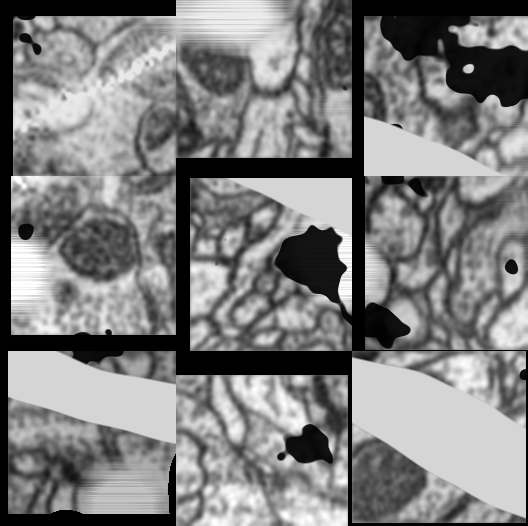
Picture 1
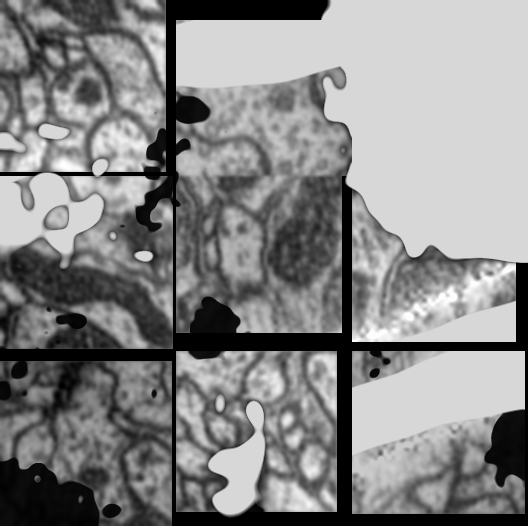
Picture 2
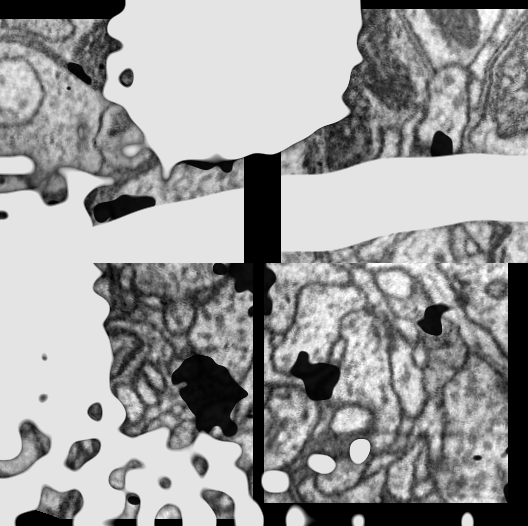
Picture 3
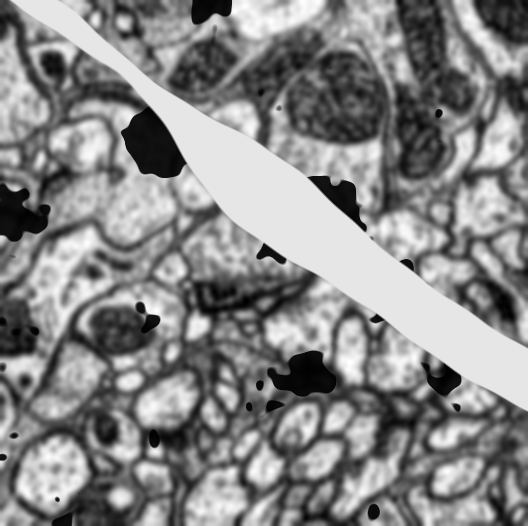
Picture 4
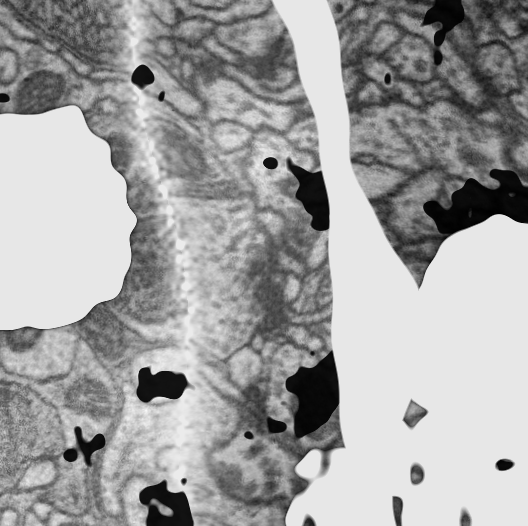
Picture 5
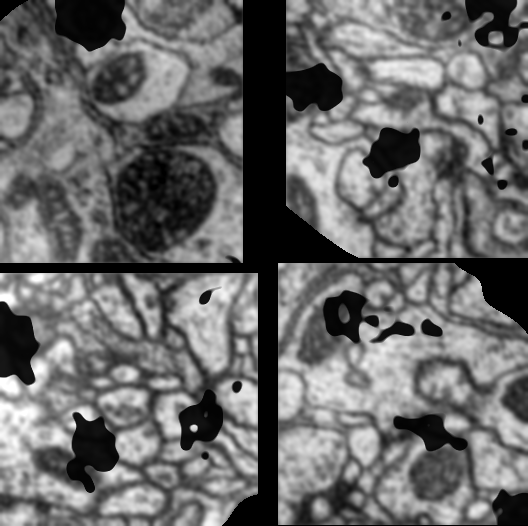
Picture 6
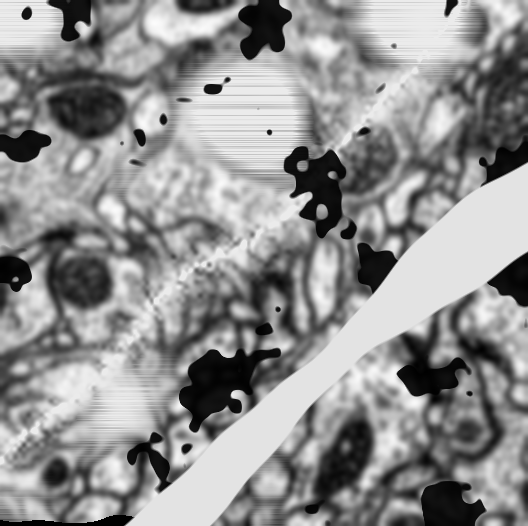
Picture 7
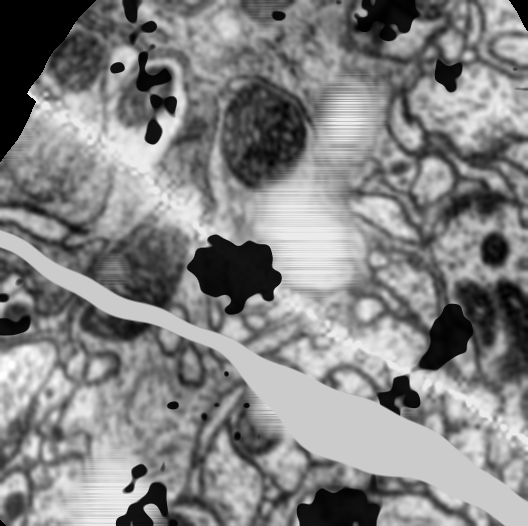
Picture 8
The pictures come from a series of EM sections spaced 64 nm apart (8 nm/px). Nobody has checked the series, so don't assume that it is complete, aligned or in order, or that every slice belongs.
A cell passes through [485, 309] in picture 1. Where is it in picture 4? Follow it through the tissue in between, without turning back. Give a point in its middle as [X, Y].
[205, 438]

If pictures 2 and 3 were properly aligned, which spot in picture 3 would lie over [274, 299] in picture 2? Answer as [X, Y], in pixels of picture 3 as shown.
[412, 134]

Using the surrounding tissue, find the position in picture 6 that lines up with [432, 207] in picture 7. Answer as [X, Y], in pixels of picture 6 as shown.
[405, 99]

